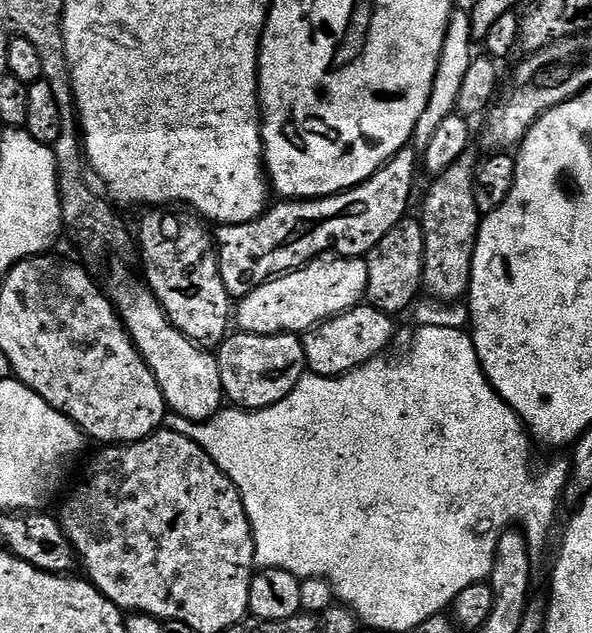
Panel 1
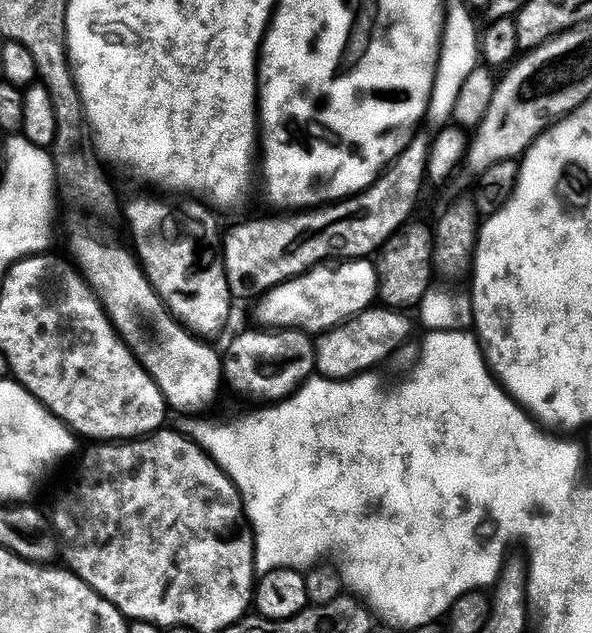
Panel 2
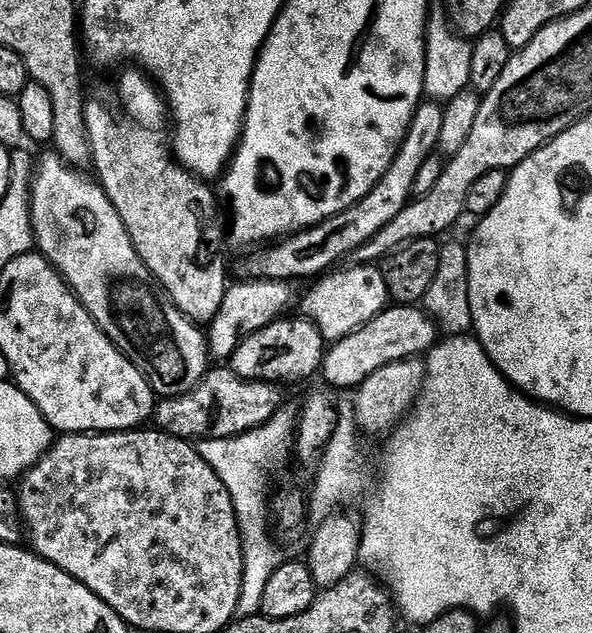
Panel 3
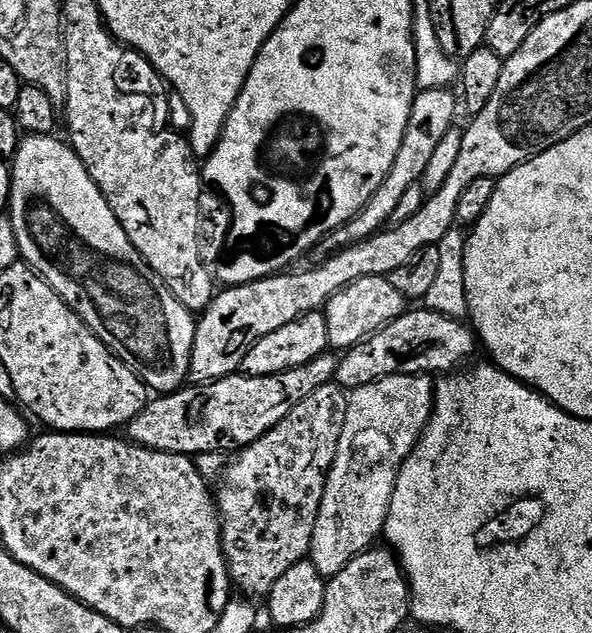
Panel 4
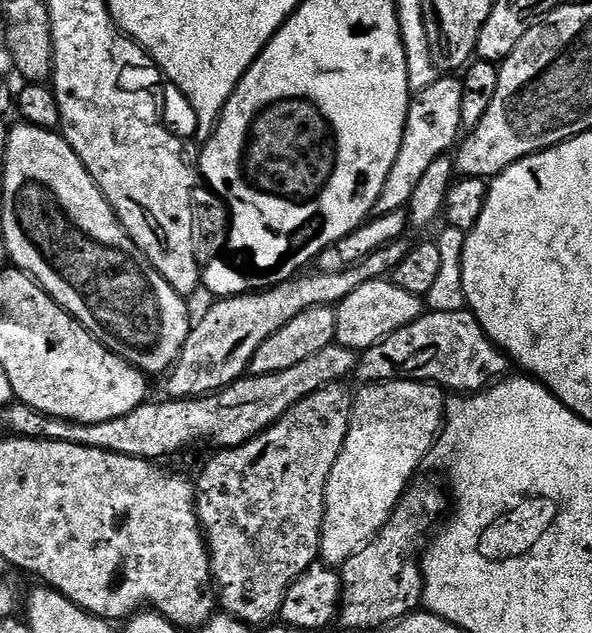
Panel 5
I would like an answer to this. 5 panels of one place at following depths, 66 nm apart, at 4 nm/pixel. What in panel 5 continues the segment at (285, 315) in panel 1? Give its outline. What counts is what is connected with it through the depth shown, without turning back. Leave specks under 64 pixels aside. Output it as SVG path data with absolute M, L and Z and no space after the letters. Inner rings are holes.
M381 278L362 282L354 294L350 294L338 305L336 310L335 343L344 348L351 348L359 354L370 346L374 346L394 330L402 330L402 326L410 326L426 311L426 304L421 297L410 294L410 290L402 290L402 286L392 283L391 279Z

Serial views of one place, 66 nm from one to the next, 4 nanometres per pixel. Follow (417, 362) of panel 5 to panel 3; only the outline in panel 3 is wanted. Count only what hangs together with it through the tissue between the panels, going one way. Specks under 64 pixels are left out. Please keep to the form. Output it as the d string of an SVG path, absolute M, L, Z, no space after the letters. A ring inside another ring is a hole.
M389 306L366 327L359 328L354 334L342 338L325 351L322 377L329 384L329 389L355 390L376 370L403 360L423 357L437 343L438 327L428 313L416 306Z

